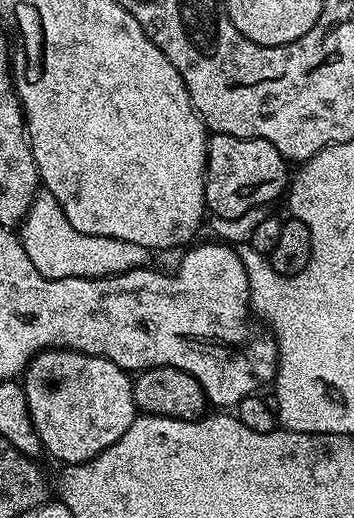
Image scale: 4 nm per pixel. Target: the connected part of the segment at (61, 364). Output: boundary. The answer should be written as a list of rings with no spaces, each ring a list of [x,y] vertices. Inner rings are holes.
[[[66,349],[40,351],[27,364],[21,382],[25,389],[25,401],[29,401],[33,425],[43,442],[44,452],[48,456],[51,454],[53,458],[60,459],[60,464],[63,465],[84,463],[97,457],[105,449],[109,449],[109,445],[118,441],[137,417],[131,388],[132,376],[105,357]]]

